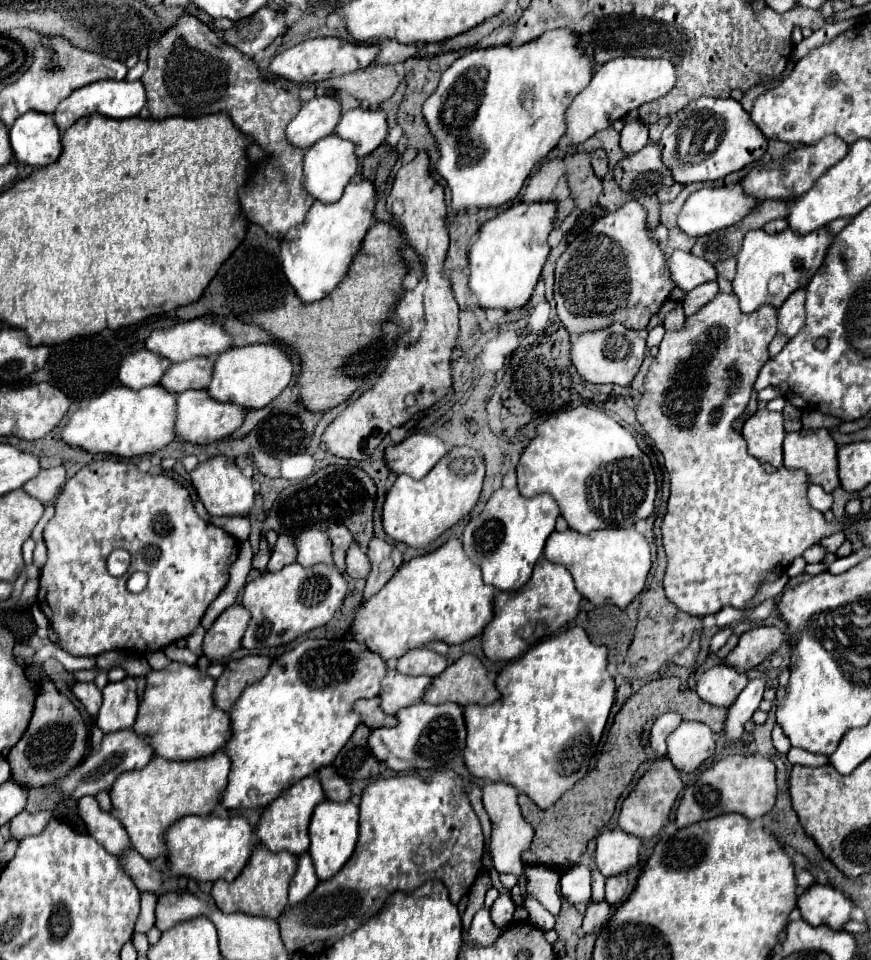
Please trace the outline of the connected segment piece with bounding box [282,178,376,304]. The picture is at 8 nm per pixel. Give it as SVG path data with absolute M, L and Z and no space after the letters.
M354 178L338 202L326 204L316 200L304 222L288 230L282 240L282 268L292 288L306 304L326 298L346 278L366 232L376 222L374 206L374 182L366 178Z

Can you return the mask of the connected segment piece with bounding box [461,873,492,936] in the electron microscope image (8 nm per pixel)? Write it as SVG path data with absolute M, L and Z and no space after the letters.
M488 873L478 876L468 895L467 908L462 915L463 936L466 936L473 916L483 907L485 894L492 887L491 878Z

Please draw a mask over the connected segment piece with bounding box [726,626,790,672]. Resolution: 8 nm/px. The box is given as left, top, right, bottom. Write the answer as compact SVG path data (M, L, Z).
M756 626L740 636L738 646L726 656L726 664L738 672L748 672L780 648L782 642L790 644L790 634L774 626Z

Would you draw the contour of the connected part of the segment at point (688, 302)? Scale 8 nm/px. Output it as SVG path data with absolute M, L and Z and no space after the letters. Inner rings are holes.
M706 282L702 286L696 286L694 290L688 292L686 300L682 302L684 314L686 316L696 314L696 310L700 310L704 304L708 304L716 294L718 294L718 282Z

